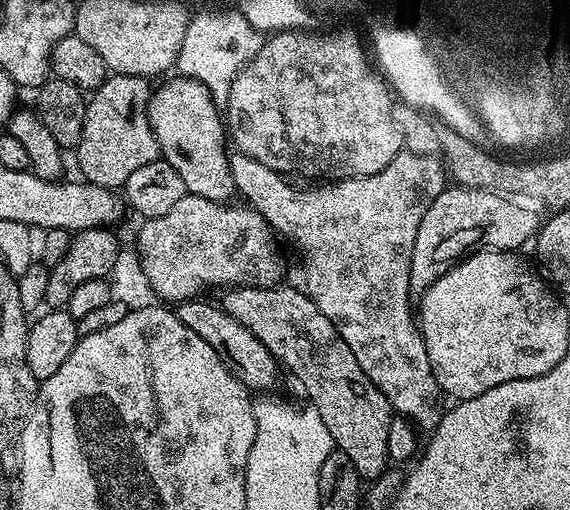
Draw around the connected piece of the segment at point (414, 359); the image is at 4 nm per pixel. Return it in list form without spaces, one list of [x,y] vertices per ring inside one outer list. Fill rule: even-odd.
[[[234,151],[229,158],[237,196],[261,214],[275,234],[282,236],[283,233],[288,240],[298,244],[302,265],[306,268],[304,292],[320,311],[324,311],[324,315],[328,315],[344,343],[352,347],[360,371],[380,387],[384,399],[388,399],[397,416],[405,417],[419,430],[433,431],[444,412],[444,394],[432,375],[432,363],[428,363],[422,330],[416,324],[415,316],[413,319],[410,315],[410,272],[412,247],[416,243],[420,219],[424,219],[424,211],[432,207],[432,199],[436,199],[436,195],[448,185],[443,162],[434,155],[403,151],[388,163],[388,167],[374,175],[344,177],[331,180],[331,185],[314,183],[311,189],[297,189],[286,182],[289,180],[283,174],[272,167],[264,167],[264,163],[256,163],[256,159],[248,155]]]

